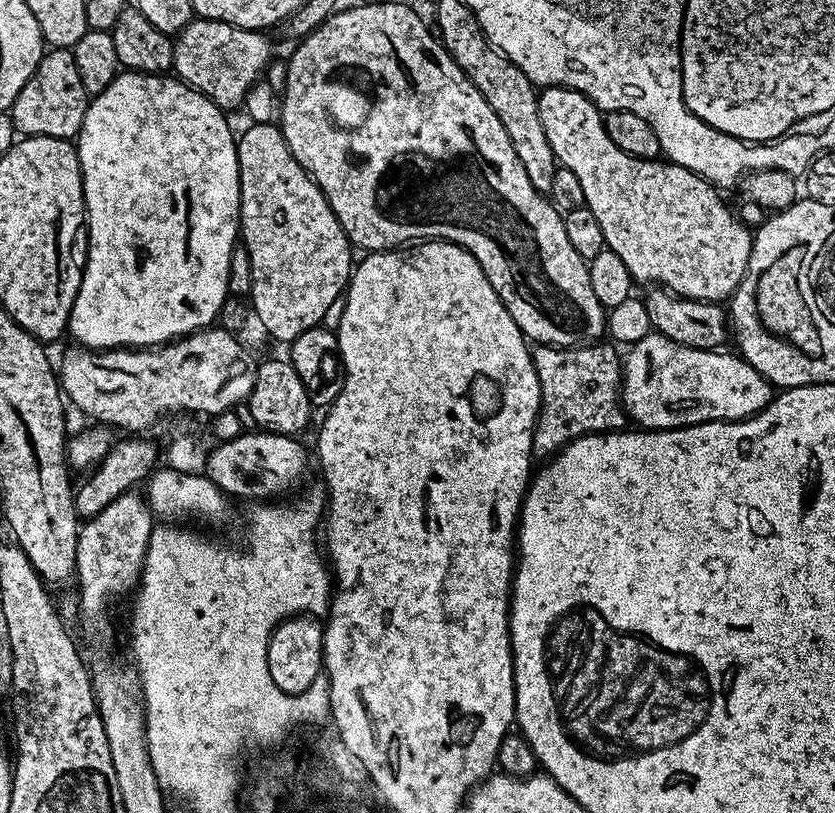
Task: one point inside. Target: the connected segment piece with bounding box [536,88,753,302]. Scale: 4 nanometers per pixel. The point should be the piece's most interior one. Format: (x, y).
(671, 228)

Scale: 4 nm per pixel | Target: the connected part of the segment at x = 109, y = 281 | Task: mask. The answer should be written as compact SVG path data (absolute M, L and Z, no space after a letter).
M121 71L114 78L114 82L110 82L110 86L106 86L106 90L102 90L97 96L91 97L88 102L88 109L84 115L84 121L80 127L80 134L75 141L74 147L78 158L80 159L80 173L84 179L84 211L86 213L86 236L88 232L88 261L83 261L82 275L80 278L80 289L74 298L74 306L72 313L68 319L67 331L72 332L72 336L77 345L90 348L93 350L107 350L110 348L154 348L161 344L169 343L173 340L179 340L181 336L186 336L190 332L199 332L200 329L206 328L217 323L217 316L228 295L228 271L230 270L230 254L233 248L238 244L238 229L240 226L240 167L238 166L238 154L236 146L237 137L232 136L232 128L228 125L225 109L219 108L210 97L204 96L196 88L191 88L189 84L185 84L179 78L173 78L168 74L149 74L146 72L129 72Z

